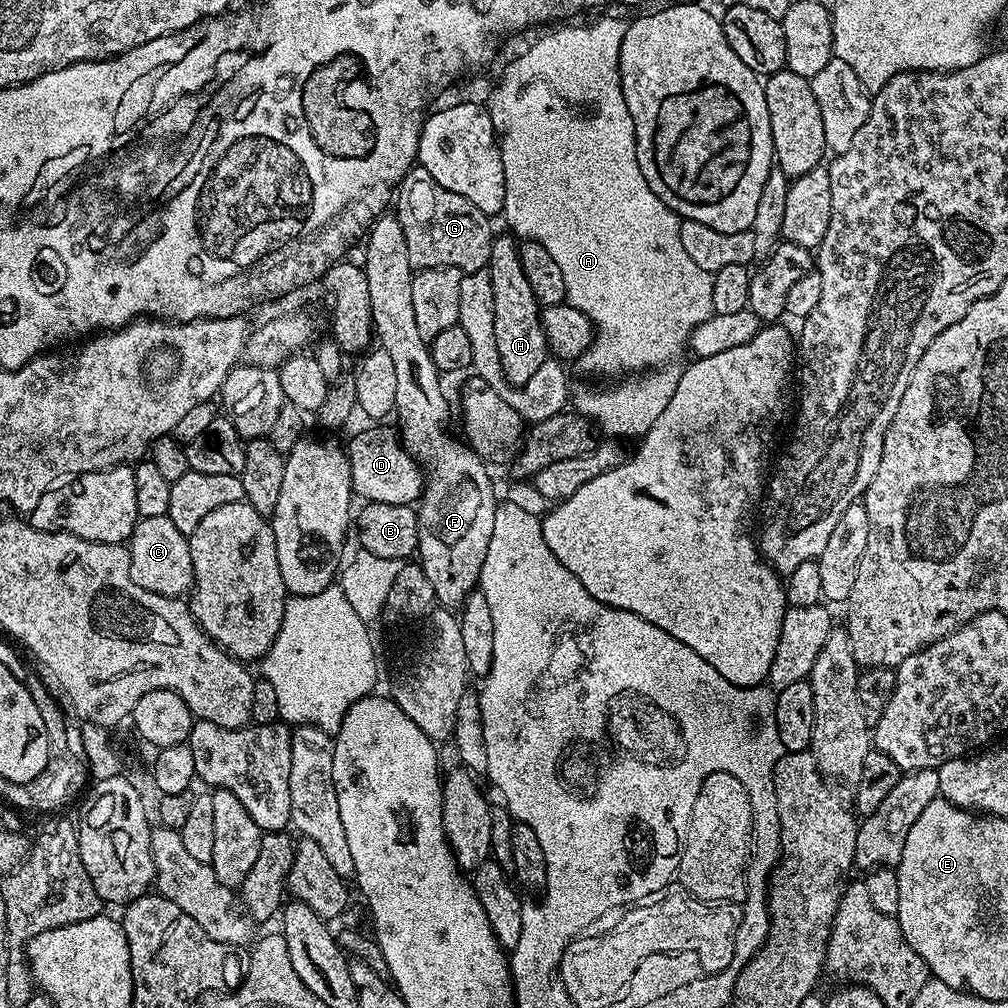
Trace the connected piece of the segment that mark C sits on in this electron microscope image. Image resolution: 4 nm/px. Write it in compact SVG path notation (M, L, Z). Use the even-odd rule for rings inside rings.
M168 515L158 518L139 517L127 550L130 554L130 578L134 578L142 590L150 590L159 596L180 598L191 589L194 562L190 562L188 537L182 534L182 530L178 530L178 526L174 526L174 522L170 522Z

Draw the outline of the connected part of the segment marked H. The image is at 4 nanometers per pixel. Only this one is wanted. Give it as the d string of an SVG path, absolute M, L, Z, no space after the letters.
M507 235L493 239L487 269L490 282L494 282L494 342L498 346L498 362L502 362L508 383L519 386L534 378L538 366L549 363L550 353L540 321L542 305L534 298L534 290L530 290L520 261L520 244L515 235Z

